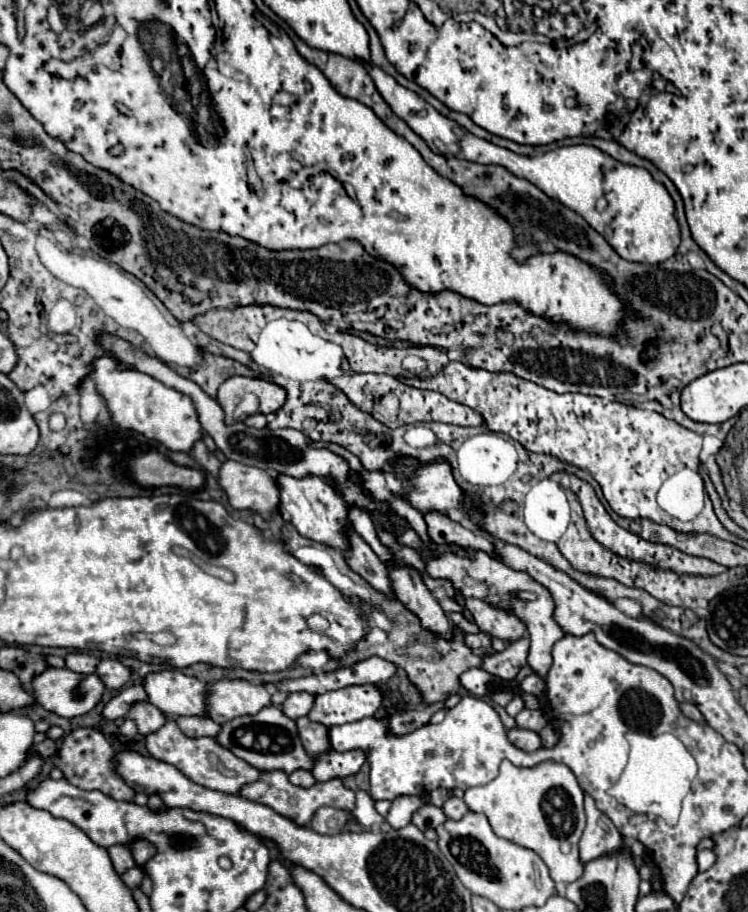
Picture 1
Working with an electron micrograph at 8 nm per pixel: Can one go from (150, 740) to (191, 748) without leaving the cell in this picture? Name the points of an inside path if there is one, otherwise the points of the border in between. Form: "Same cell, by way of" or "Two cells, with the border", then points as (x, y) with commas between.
Same cell, by way of (153, 746), (163, 753)

